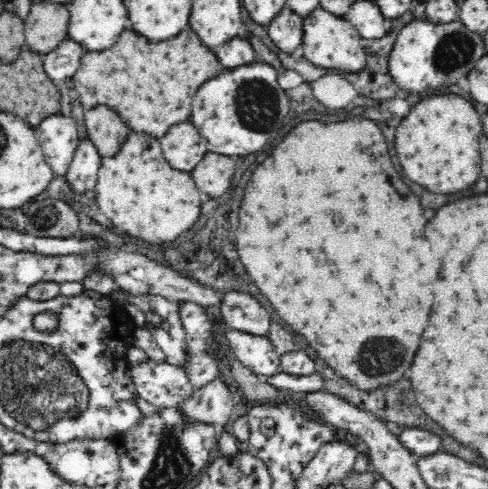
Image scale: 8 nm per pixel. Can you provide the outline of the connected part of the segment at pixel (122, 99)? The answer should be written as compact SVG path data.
M190 30L182 32L174 40L166 40L166 44L156 44L156 46L146 44L146 40L142 40L142 36L134 36L134 32L124 32L118 44L114 44L114 48L108 48L106 52L85 52L80 69L72 77L71 93L85 110L108 106L110 110L120 114L122 120L134 132L144 132L148 136L164 136L170 126L190 120L192 96L206 80L216 78L212 76L216 70L218 70L218 60Z

